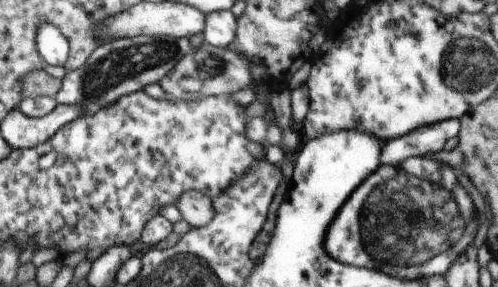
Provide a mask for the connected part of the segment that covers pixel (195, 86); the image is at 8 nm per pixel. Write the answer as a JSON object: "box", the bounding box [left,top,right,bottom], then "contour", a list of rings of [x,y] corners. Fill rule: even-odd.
{"box":[160,42,253,100],"contour":[[[204,42],[199,47],[182,57],[176,67],[160,79],[160,87],[165,95],[172,100],[199,99],[202,97],[231,95],[247,86],[252,86],[253,77],[250,64],[253,62],[246,57],[227,48],[218,48]]]}

